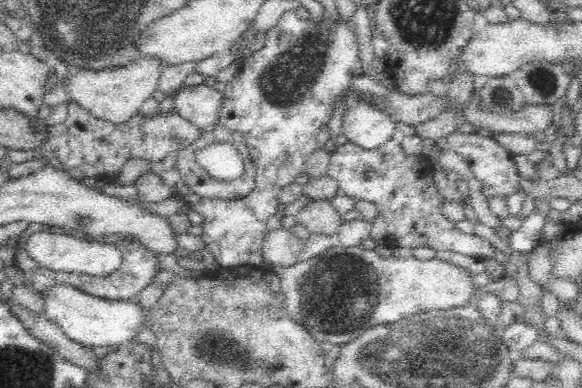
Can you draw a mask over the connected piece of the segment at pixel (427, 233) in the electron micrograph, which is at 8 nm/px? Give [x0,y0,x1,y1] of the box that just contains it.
[327,137,497,260]

